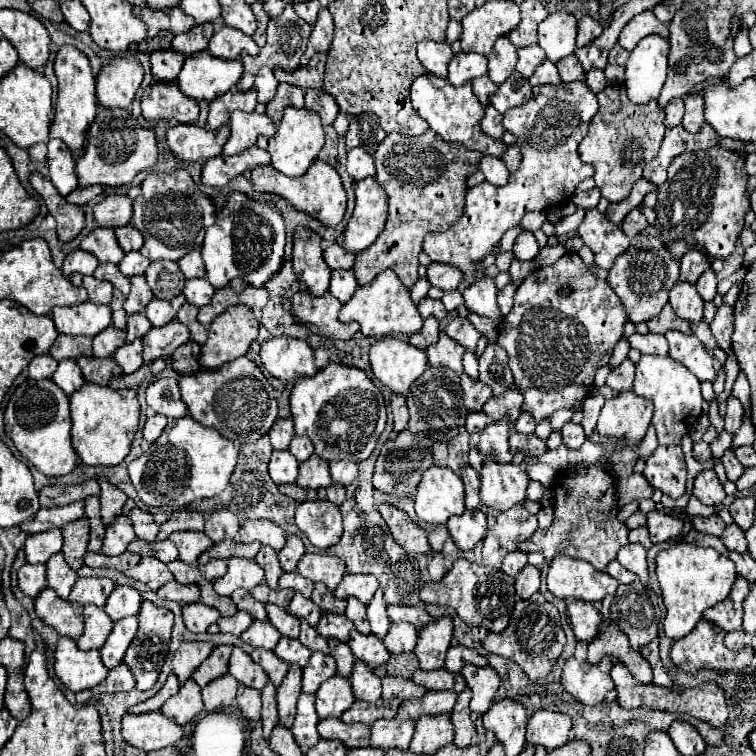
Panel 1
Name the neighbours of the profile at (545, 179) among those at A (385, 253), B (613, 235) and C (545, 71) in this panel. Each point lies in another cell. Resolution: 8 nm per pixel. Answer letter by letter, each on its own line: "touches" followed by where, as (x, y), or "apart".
A: touches (451, 225)
B: apart
C: touches (546, 83)

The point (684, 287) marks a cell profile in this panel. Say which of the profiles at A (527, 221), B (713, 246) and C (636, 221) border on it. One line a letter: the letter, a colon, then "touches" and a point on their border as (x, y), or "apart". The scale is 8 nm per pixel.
A: apart
B: apart
C: apart

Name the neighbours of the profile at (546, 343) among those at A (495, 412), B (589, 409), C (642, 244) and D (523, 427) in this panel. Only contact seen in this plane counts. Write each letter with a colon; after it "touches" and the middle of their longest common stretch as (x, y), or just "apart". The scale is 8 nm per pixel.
A: touches (522, 395)
B: touches (586, 396)
C: touches (618, 297)
D: touches (531, 415)

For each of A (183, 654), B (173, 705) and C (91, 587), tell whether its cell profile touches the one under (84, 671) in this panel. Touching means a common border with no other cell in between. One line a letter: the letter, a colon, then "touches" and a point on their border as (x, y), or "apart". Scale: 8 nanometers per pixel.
A: apart
B: apart
C: apart

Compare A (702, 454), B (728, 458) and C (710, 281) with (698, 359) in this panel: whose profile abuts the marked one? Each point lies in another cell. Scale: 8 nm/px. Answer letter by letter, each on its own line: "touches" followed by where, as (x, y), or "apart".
A: apart
B: apart
C: apart

